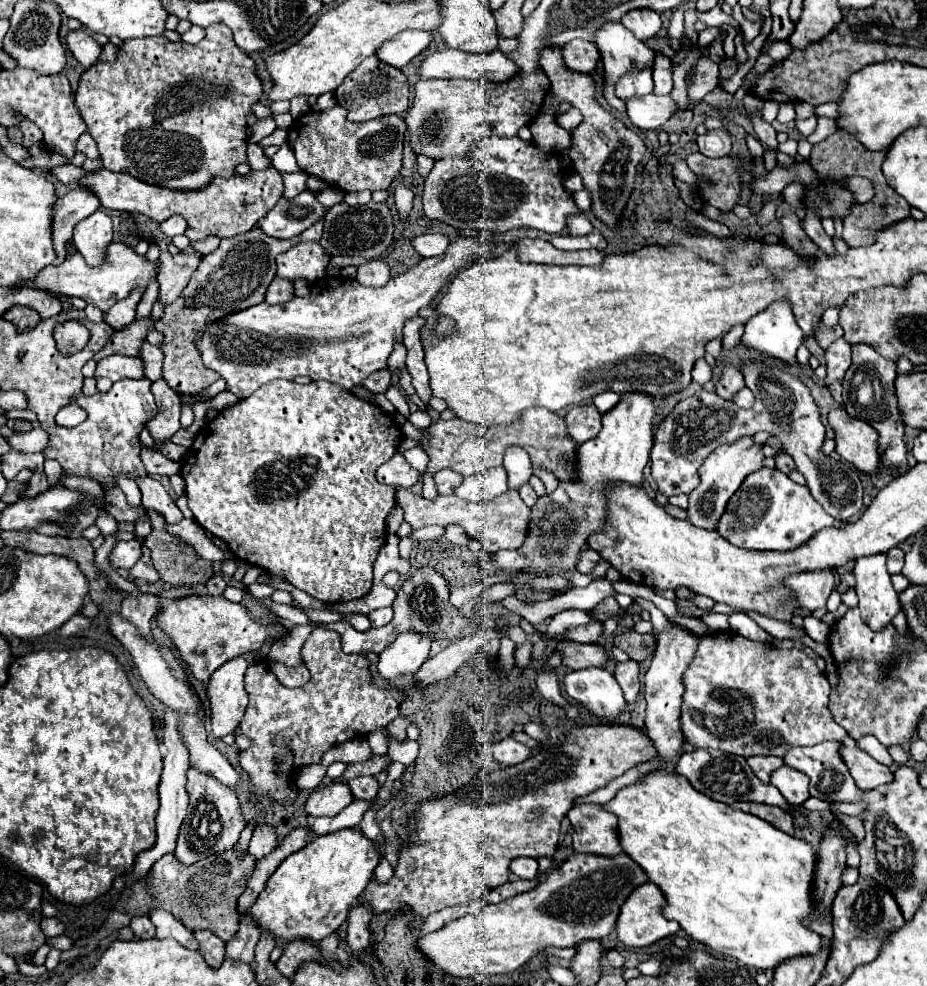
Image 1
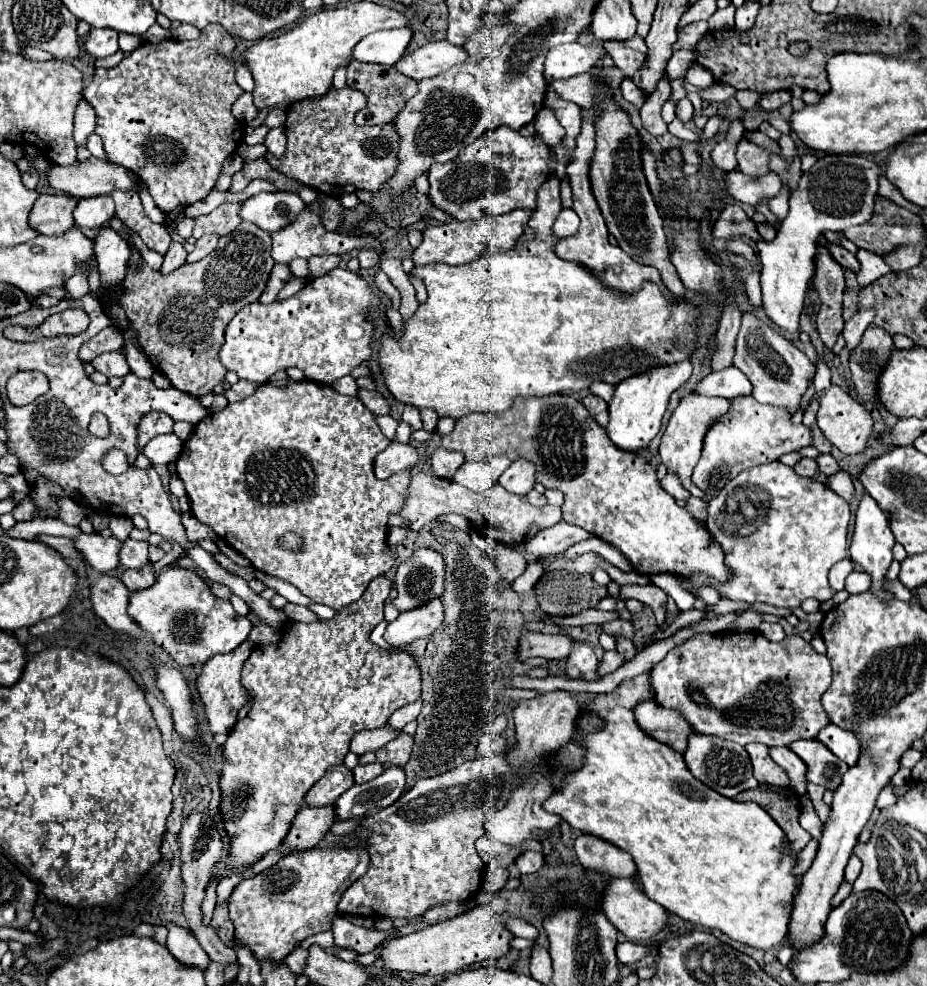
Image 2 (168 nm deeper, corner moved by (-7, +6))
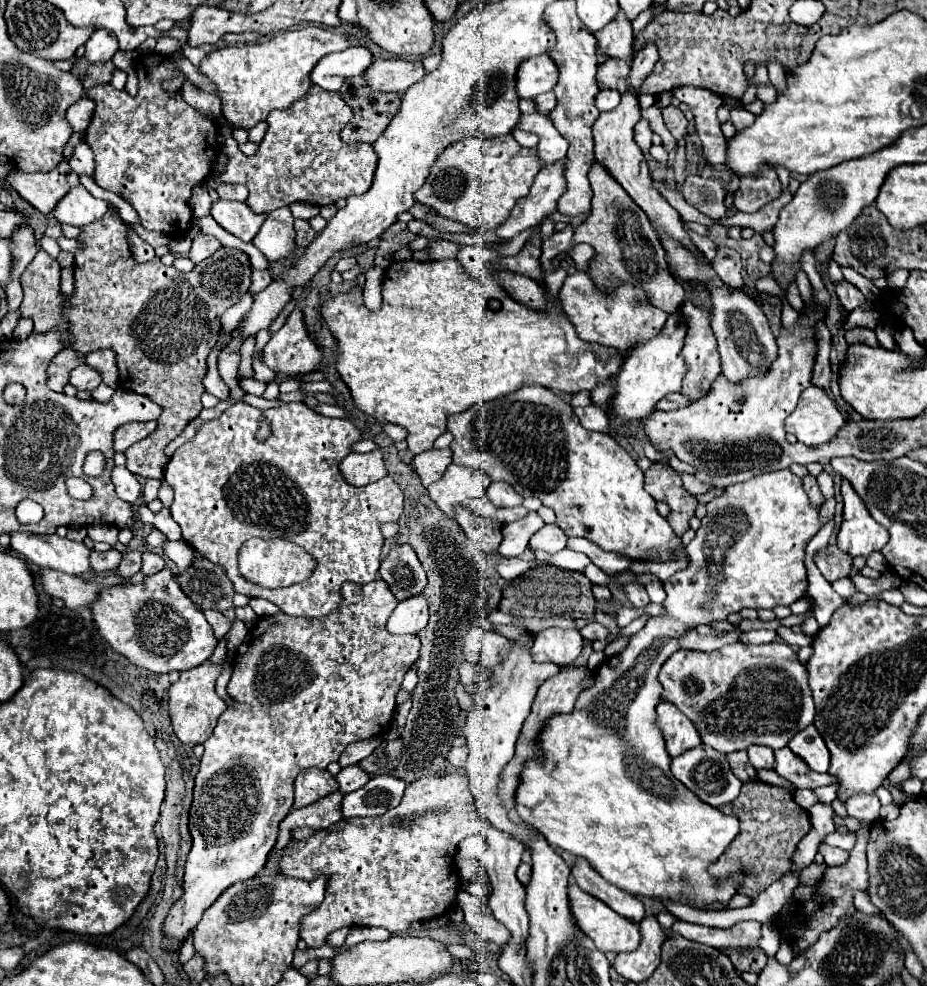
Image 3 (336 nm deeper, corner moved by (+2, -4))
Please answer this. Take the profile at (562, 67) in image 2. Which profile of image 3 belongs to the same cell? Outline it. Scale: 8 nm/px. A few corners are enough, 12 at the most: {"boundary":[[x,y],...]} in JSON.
{"boundary":[[548,55],[518,65],[518,97],[552,91],[558,67]]}

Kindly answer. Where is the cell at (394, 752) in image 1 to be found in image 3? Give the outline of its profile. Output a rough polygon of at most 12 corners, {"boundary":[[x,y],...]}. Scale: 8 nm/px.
{"boundary":[[372,777],[344,795],[344,819],[384,815],[400,805],[406,783]]}

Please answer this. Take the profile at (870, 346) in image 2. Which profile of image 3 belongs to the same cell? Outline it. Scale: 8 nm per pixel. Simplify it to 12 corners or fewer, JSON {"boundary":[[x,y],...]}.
{"boundary":[[866,327],[846,331],[848,343],[878,347],[876,333]]}

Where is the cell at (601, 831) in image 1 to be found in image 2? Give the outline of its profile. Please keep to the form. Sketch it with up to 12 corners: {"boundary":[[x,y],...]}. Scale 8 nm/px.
{"boundary":[[601,837],[575,839],[585,869],[633,877],[635,863]]}

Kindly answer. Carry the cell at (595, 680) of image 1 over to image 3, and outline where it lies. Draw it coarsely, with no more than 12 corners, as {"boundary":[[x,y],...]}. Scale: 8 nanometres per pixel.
{"boundary":[[576,629],[534,635],[536,663],[570,665],[582,651]]}

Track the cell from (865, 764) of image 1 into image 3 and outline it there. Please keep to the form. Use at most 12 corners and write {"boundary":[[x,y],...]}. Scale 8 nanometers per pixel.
{"boundary":[[812,725],[786,747],[812,771],[828,771],[830,753]]}

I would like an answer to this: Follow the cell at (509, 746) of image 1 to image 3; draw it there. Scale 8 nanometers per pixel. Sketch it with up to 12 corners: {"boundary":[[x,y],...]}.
{"boundary":[[452,747],[448,761],[462,769],[468,759],[468,747]]}

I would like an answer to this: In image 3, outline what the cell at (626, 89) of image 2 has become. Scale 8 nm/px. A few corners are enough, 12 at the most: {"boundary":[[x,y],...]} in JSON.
{"boundary":[[602,89],[596,95],[598,111],[612,111],[620,103],[620,93]]}

